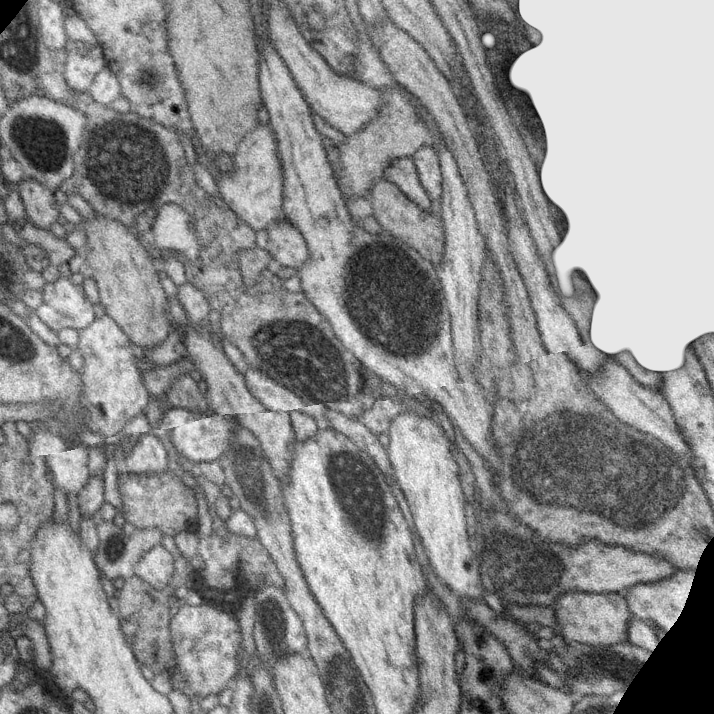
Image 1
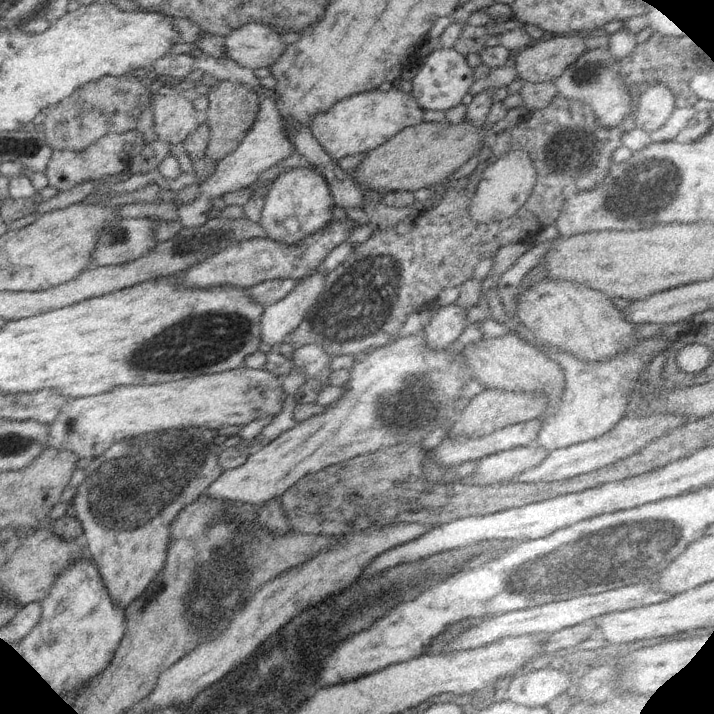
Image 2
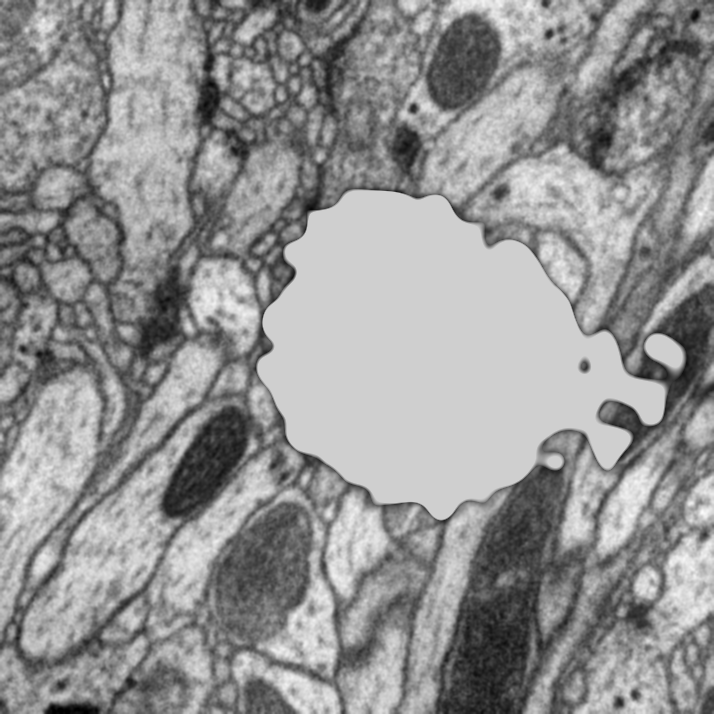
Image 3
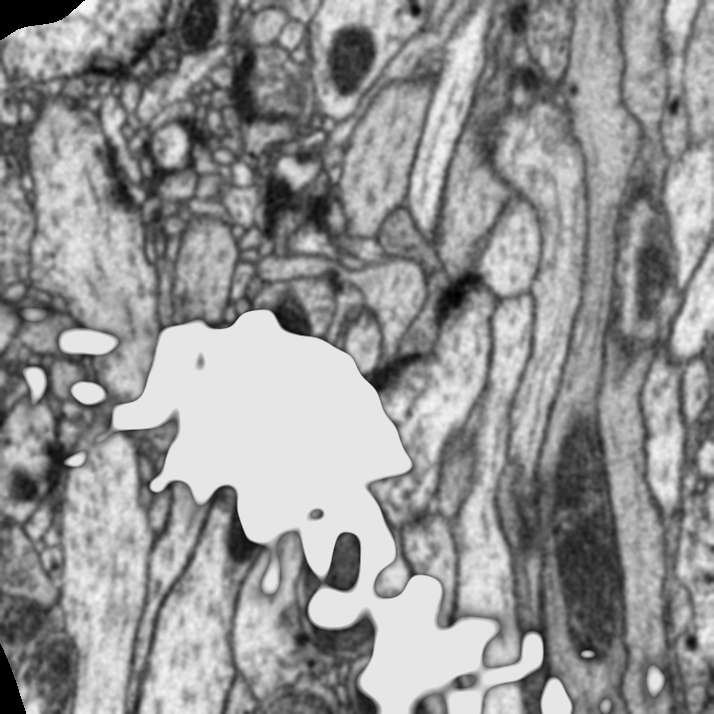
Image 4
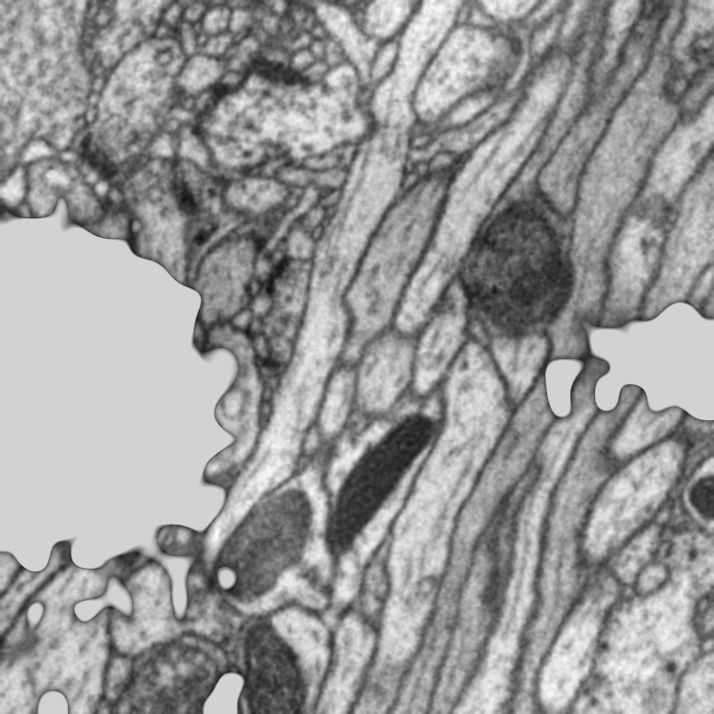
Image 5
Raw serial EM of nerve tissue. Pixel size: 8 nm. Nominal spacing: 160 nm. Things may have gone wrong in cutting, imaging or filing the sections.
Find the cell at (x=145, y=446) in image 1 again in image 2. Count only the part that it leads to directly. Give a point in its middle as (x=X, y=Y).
(x=266, y=144)

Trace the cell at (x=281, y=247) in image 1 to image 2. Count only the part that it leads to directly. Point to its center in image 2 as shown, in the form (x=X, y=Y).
(x=451, y=321)

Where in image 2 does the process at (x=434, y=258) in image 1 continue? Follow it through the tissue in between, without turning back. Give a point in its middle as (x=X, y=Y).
(x=491, y=410)

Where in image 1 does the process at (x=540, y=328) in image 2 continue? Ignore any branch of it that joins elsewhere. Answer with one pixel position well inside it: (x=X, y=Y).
(x=252, y=191)

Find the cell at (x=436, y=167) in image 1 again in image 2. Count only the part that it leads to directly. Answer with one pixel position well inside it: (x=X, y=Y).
(x=500, y=468)

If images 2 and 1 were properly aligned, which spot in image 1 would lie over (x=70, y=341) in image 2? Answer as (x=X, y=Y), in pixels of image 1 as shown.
(x=379, y=642)

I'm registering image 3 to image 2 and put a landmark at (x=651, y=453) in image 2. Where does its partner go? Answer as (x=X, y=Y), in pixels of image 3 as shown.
(x=647, y=249)

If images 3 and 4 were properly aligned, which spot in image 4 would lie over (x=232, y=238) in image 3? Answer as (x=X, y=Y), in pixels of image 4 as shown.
(x=198, y=289)

